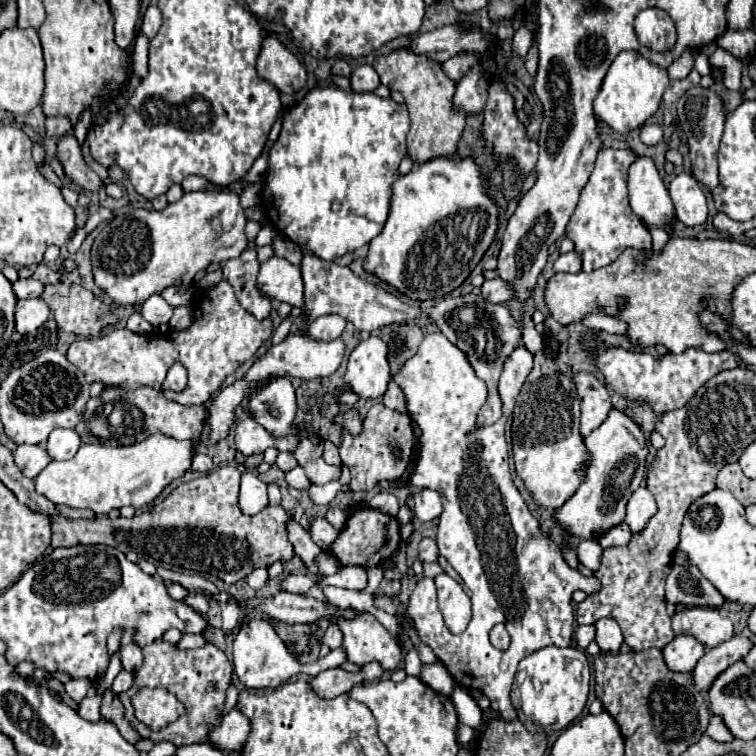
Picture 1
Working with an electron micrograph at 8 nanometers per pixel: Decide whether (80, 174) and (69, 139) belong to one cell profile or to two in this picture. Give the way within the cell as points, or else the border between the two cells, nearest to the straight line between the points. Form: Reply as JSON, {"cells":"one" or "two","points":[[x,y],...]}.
{"cells":"one","points":[[73,157]]}

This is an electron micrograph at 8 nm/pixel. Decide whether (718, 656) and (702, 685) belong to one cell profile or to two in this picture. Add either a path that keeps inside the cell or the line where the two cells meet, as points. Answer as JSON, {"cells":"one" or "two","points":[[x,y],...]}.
{"cells":"one","points":[[702,667]]}

